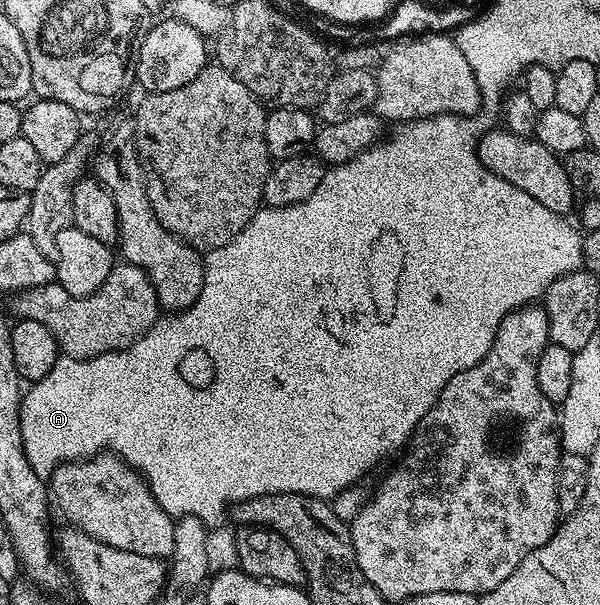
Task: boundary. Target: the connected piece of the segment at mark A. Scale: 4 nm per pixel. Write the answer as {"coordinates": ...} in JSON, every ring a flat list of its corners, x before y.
{"coordinates":[[450,114,448,116,428,116,422,120,410,120,394,127,397,129,390,134,389,141,387,141,387,136,384,142,374,144,366,152,358,154,354,160,348,160,346,164,332,165,326,171,323,182,319,182,319,190,315,190,315,194,311,194,311,198,307,198,295,206,283,206,282,208,262,206,258,208,257,213,251,218,251,222,247,222,247,226,243,226,243,230,239,230,239,234,235,234,235,238,231,238,231,242,227,242,227,246,219,246,213,253,204,257,205,281,203,282,203,290,199,290,199,298,195,298,192,308,187,308,185,311,176,314,162,315,153,323,151,330,147,330,147,334,143,334,143,338,136,340,131,347,126,348,123,352,108,352,90,360,76,360,64,354,58,355,55,366,51,366,51,374,47,374,47,378,30,383,27,391,21,397,23,446,27,460,31,462,34,470,39,474,45,474,50,471,51,467,68,464,82,458,92,458,108,450,112,455,120,456,132,468,140,471,151,490,151,494,159,502,159,506,163,506,163,510,167,510,169,516,174,518,194,516,202,520,207,526,213,526,213,524,219,523,224,516,226,519,232,505,241,500,250,500,263,494,298,492,304,496,320,496,322,498,338,496,345,488,354,487,358,482,361,482,357,480,363,479,365,472,371,471,384,456,389,456,392,452,397,451,400,453,408,445,410,436,417,429,417,423,427,414,427,410,431,410,431,406,435,406,443,386,447,386,447,382,451,382,451,378,455,378,455,374,478,364,487,354,487,350,491,350,491,342,499,330,499,322,503,322,503,318,517,308,524,308,526,304,540,301,544,297,545,291,551,286,551,282,555,282,555,278,559,278,568,272,576,272,582,267,582,233,576,227,573,229,565,216,547,210,547,206,539,206,539,202,535,202,535,198,531,198,531,194,523,194,523,190,519,190,519,186,499,178,483,166,483,162,477,157,477,141,479,139,477,122,473,118]]}

